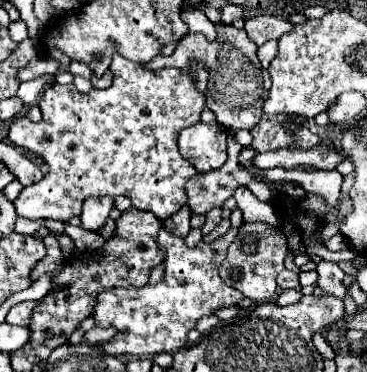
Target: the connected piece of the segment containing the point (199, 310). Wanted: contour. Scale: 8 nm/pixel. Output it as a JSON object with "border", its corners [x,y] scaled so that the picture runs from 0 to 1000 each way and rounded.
{"border":[[[450,608],[428,629],[428,661],[450,677],[444,758],[401,763],[390,774],[308,774],[264,796],[264,828],[253,833],[259,876],[308,882],[313,903],[297,925],[275,925],[292,952],[357,952],[417,957],[433,946],[477,952],[510,930],[510,898],[553,849],[575,849],[602,828],[646,823],[668,796],[608,763],[597,715],[613,699],[624,656],[646,640],[646,613],[624,613],[580,651],[542,651],[515,667],[504,640],[450,624]]]}

